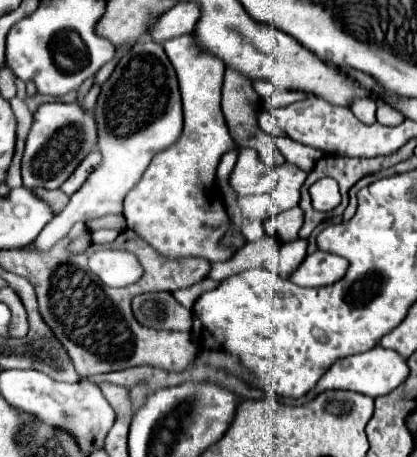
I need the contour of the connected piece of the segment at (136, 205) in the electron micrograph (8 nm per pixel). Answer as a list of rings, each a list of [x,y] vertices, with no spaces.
[[[192,33],[172,37],[164,43],[164,49],[176,69],[182,91],[184,133],[172,147],[154,155],[126,199],[124,217],[128,227],[164,257],[204,257],[212,263],[228,261],[236,249],[222,243],[230,233],[230,219],[214,175],[220,157],[238,149],[220,109],[220,89],[226,65],[222,65],[218,57],[210,57],[210,53],[202,53],[198,43],[194,43]]]

